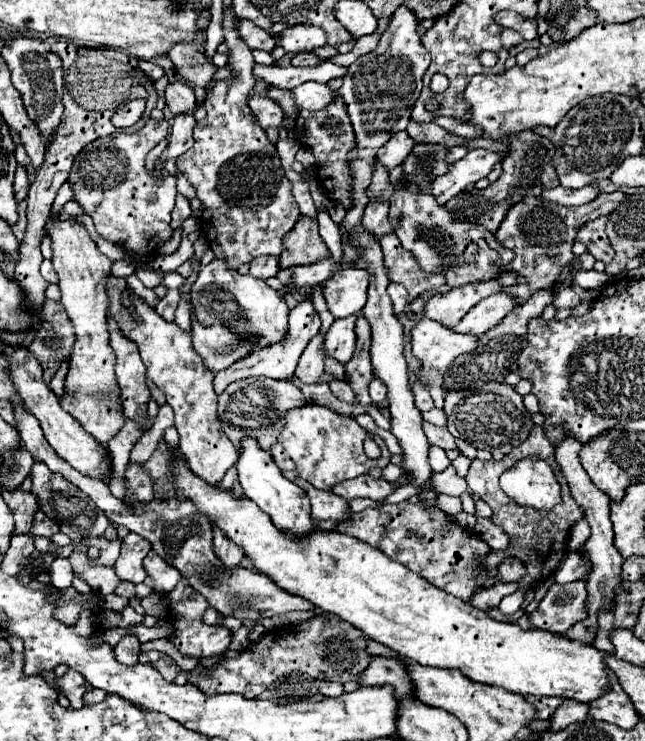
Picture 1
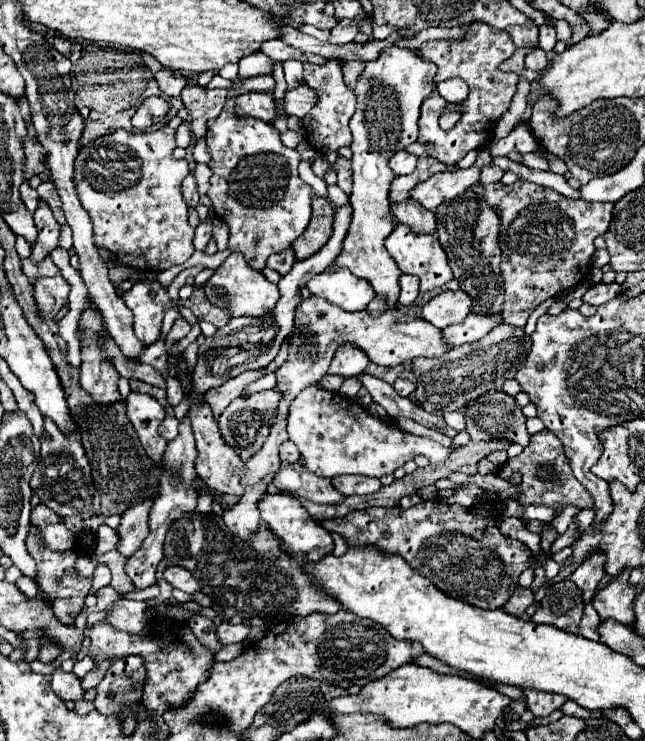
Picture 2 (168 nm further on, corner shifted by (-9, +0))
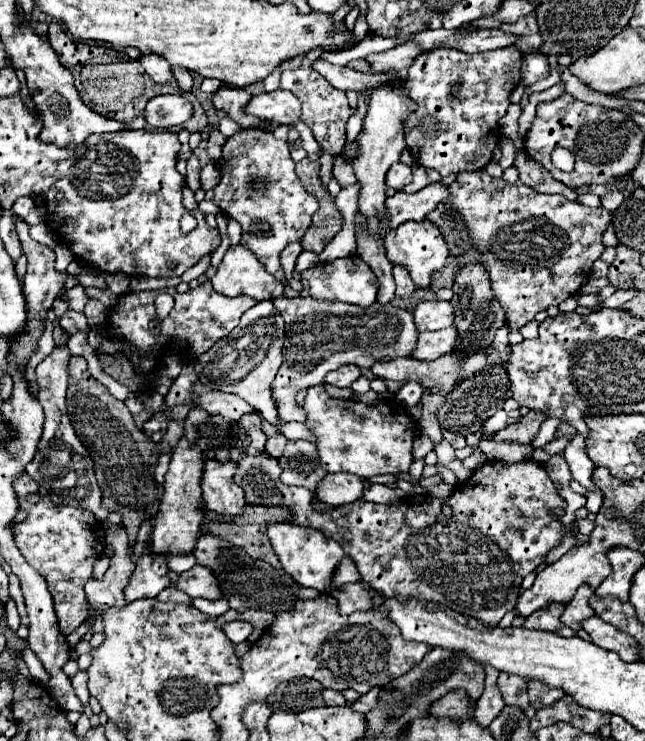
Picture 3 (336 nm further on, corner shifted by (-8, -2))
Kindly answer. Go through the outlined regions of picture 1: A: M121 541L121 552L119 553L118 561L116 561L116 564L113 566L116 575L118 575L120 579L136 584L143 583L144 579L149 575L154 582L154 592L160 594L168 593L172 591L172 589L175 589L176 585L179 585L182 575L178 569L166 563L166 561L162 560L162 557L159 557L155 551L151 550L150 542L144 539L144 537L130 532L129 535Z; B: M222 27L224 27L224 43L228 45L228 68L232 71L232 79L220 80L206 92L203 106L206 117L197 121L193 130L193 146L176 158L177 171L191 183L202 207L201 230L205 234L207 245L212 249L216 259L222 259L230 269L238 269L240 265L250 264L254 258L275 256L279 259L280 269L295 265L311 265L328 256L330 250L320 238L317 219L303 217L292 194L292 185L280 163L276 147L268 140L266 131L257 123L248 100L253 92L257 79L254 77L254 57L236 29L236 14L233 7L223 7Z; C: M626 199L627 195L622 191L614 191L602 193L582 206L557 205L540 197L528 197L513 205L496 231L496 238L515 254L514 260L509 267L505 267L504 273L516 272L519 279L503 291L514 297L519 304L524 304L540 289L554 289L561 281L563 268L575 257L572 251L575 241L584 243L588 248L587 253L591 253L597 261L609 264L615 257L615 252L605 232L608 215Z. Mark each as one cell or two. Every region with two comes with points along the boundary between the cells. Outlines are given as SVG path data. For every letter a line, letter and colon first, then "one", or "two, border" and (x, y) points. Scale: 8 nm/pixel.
A: two, border (151, 551), (142, 560), (143, 568), (148, 574)
B: two, border (301, 216), (283, 236), (282, 249), (278, 256)
C: two, border (607, 215), (601, 215), (588, 220), (574, 233), (575, 240)

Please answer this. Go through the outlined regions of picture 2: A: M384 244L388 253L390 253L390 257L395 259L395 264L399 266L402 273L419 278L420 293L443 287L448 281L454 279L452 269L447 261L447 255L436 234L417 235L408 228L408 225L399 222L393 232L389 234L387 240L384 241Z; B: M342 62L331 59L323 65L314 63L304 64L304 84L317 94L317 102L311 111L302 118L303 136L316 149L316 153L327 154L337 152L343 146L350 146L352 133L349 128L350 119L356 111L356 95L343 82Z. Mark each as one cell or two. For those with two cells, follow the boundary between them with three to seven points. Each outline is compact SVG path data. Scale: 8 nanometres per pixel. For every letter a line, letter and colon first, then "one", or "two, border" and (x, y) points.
A: one
B: one

